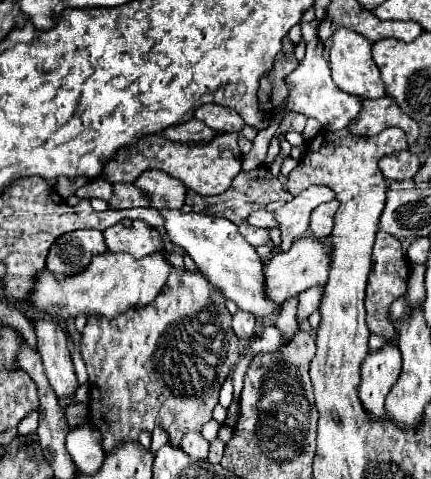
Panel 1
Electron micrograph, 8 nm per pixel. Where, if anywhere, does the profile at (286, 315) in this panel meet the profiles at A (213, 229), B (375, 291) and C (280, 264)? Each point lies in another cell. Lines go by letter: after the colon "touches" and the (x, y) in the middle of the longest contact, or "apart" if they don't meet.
A: touches (277, 313)
B: apart
C: touches (288, 300)

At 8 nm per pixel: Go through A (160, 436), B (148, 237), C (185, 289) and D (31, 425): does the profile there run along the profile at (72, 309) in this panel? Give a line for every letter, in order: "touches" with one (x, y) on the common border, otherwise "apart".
A: apart
B: touches (133, 255)
C: touches (136, 306)
D: apart

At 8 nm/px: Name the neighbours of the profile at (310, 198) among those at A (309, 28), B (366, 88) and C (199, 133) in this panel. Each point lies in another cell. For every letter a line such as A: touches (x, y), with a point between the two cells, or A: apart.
A: apart
B: apart
C: apart

